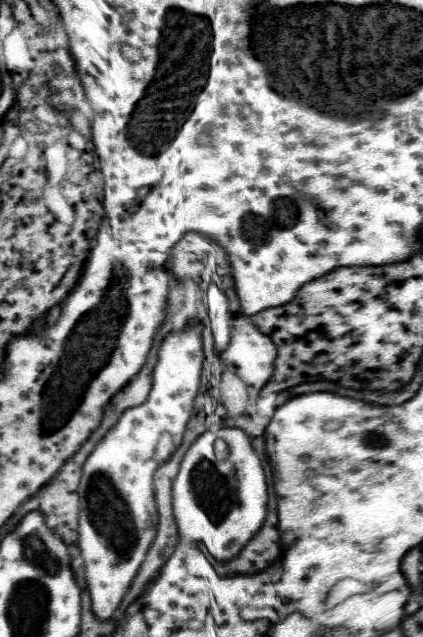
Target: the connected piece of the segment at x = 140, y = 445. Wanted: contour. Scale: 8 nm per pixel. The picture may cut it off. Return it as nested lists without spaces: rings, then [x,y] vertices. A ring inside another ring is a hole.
[[[192,323],[184,327],[182,331],[170,333],[160,347],[158,353],[158,365],[154,367],[154,385],[146,399],[146,403],[126,409],[120,421],[104,435],[104,439],[96,445],[92,455],[86,459],[82,469],[82,481],[80,481],[80,553],[86,563],[86,583],[88,593],[92,599],[92,613],[98,621],[108,621],[120,607],[120,601],[128,593],[132,579],[136,577],[158,527],[158,511],[156,511],[156,499],[154,499],[154,487],[152,487],[152,475],[158,469],[158,461],[154,459],[156,445],[160,435],[170,433],[172,439],[182,441],[186,423],[192,415],[194,397],[198,393],[200,385],[200,371],[202,371],[202,327],[200,323]]]

